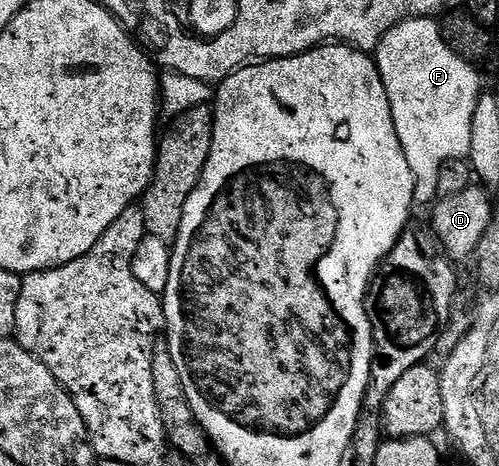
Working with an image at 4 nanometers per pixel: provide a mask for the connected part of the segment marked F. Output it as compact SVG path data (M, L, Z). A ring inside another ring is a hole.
M424 16L400 21L378 44L376 63L386 87L402 152L415 177L419 181L433 181L443 166L454 162L450 160L465 161L472 146L472 118L476 114L476 102L483 88L478 81L478 72L473 68L475 65L458 56L445 44L439 21Z

